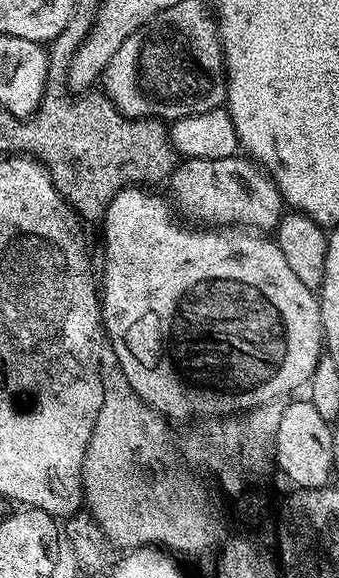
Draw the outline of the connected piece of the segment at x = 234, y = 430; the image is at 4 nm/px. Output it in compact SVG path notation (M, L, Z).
M104 347L99 360L99 374L103 384L101 411L93 423L93 435L83 460L83 500L86 512L99 524L104 538L119 551L156 546L164 551L199 553L210 545L218 546L229 521L229 497L248 488L250 481L273 469L275 441L281 427L283 405L259 405L226 419L215 419L204 429L170 429L168 418L145 404L121 371L117 355Z

